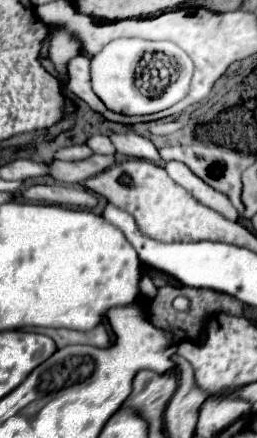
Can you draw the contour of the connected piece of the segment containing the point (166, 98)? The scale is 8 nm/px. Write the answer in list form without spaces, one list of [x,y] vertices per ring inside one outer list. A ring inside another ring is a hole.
[[[114,39],[90,61],[94,93],[110,111],[124,115],[148,115],[172,107],[188,93],[192,59],[170,41]]]

